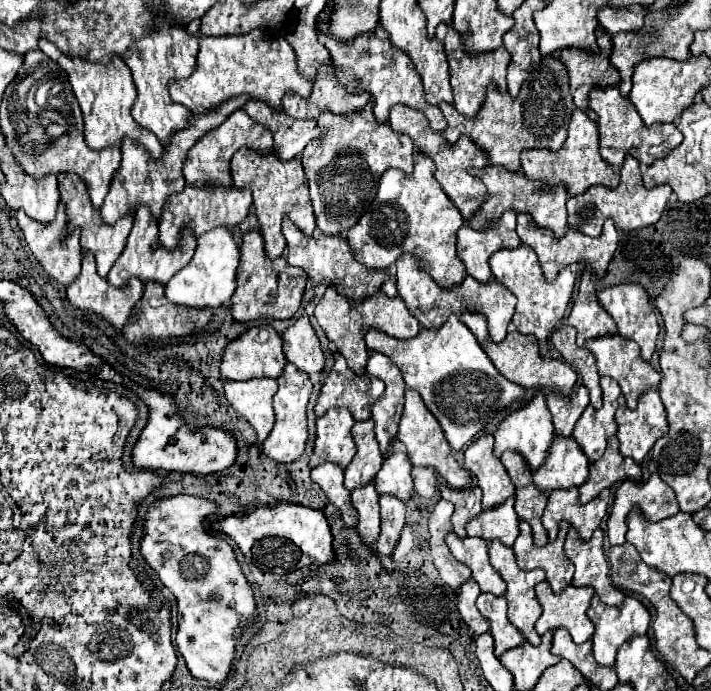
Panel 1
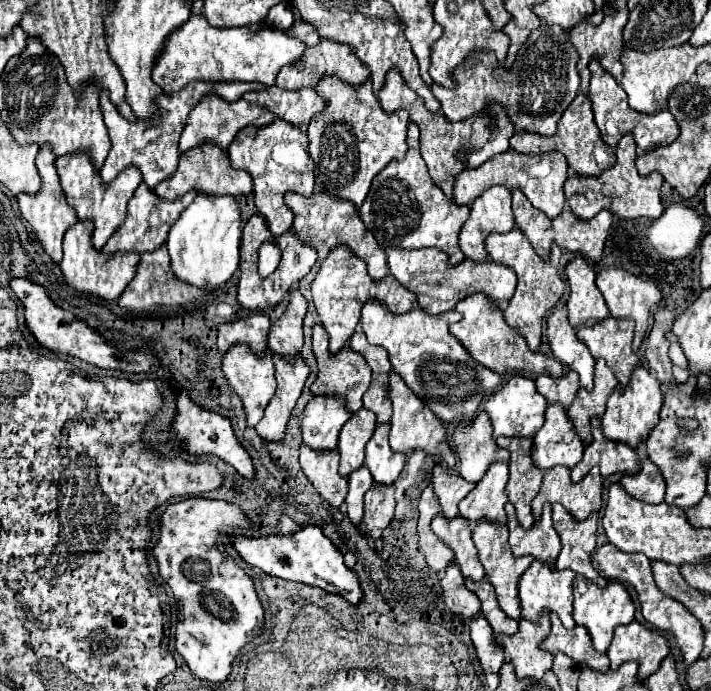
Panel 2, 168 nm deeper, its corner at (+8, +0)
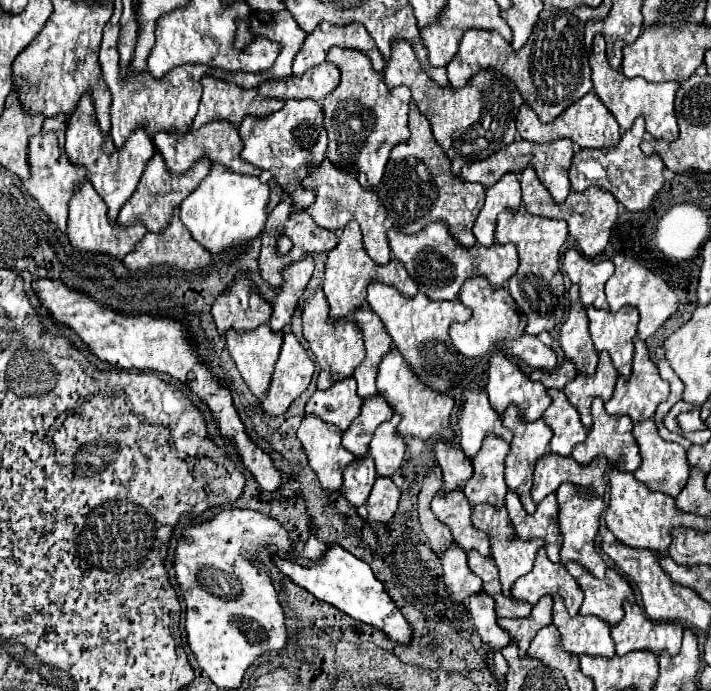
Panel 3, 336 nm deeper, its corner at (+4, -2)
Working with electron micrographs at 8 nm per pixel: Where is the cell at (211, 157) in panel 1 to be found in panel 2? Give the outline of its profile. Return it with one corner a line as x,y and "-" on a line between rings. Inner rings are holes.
206,94
196,108
190,112
186,128
182,132
180,138
180,152
190,150
192,146
196,146
198,142
216,142
222,148
228,148
228,144
234,140
234,136
238,134
238,130
242,130
242,126
254,124
254,126
266,126
274,120
274,114
258,104
250,104
246,100
236,100
236,102
226,102
222,100
218,94

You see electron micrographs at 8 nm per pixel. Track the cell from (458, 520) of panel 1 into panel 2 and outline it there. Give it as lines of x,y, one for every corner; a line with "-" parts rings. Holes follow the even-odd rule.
440,464
434,466
432,482
434,482
434,492
442,506
442,514
446,518
458,516
458,502
476,486
474,482
466,482
462,476
444,470

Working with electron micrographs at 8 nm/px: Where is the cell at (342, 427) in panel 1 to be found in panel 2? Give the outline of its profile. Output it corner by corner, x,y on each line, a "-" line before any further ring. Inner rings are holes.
312,396
302,412
304,444
316,450
336,450
340,428
350,416
342,396

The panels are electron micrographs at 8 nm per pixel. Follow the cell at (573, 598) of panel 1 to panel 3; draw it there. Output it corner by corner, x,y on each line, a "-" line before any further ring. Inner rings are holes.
540,548
534,560
532,572
526,576
520,576
514,582
512,596
516,600
522,600
534,606
542,596
556,596
556,594
564,598
568,614
576,616
584,600
580,586
562,564
552,564
546,552

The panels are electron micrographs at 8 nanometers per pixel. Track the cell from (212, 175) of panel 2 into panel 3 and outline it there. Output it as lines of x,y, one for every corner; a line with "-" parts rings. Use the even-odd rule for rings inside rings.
210,122
210,124
204,124
200,130
196,132
188,132
186,136
176,136
176,134
168,134
168,132
158,132
154,134
154,144
158,148
158,152
162,154
162,158
166,160
166,168
168,172
174,176
174,174
184,174
188,172
194,162
202,160
204,156
212,162
212,164
222,164
226,168
230,168
232,172
238,172
238,174
246,174
246,176
260,176
260,168
244,162
240,158
240,150
242,150
242,142
240,142
240,136
238,136
238,130
230,124
230,122

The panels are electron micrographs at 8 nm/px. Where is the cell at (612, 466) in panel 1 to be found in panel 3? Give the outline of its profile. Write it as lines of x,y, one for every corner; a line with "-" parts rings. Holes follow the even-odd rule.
594,398
592,402
592,418
594,418
594,424
588,432
588,438
578,444
572,452
572,458
578,462
578,464
590,464
596,456
604,454
610,462
610,466
616,466
618,470
626,470
626,472
636,472
638,470
638,464
640,464
640,452
638,452
638,444
632,436
632,420
628,416
610,416
606,410
604,410
604,402
600,398

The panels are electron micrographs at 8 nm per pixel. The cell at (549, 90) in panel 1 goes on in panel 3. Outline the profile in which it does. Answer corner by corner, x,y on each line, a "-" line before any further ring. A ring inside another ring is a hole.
544,8
536,22
528,42
514,52
512,46
496,32
468,30
460,40
460,52
446,66
450,88
462,88
472,76
484,70
502,72
522,92
524,104
528,104
542,124
550,124
568,106
578,102
592,90
588,52
584,48
584,22
580,22
570,10

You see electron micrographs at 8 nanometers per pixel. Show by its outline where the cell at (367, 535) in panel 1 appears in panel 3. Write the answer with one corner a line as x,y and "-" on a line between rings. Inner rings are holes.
366,456
362,460
354,460
346,470
344,470
344,498
354,506
366,504
370,496
370,488
374,486
376,480
376,468
372,456

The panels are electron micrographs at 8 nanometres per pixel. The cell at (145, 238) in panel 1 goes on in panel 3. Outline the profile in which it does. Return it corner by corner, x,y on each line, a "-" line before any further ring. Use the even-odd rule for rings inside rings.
156,152
150,158
150,162
148,162
148,166
146,166
146,170
144,170
144,174
140,178
140,184
138,184
134,196
122,206
120,216
118,216
118,226
128,228
128,226
132,226
136,222
142,222
150,232
162,232
162,230
166,230
170,226
170,216
174,214
174,208
178,208
182,204
182,200
190,192
194,192
194,188
198,188
198,184
206,178
206,172
210,172
210,162
204,158
204,160
196,162
186,172
186,176
184,174
182,176
170,176
168,170
166,170
164,158

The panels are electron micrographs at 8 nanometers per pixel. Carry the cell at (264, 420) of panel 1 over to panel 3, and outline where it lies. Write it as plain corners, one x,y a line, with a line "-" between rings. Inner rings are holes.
262,324
250,332
228,330
226,342
228,342
228,352
230,352
236,368
240,370
246,386
252,390
252,394
258,398
258,402
262,402
270,388
270,376
274,372
274,364
278,360
280,348
282,348
282,332
272,332
268,324

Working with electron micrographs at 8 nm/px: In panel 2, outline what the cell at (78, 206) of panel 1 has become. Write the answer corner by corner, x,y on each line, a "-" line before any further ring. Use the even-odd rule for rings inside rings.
82,150
60,156
56,160
56,170
58,170
58,176
60,176
62,188
64,188
66,196
68,196
68,200
70,200
72,208
76,210
78,218
90,218
90,220
94,220
96,228
94,228
94,234
92,234
92,242
100,250
106,244
106,240
112,236
112,232
116,230
116,226
124,222
128,200
134,196
138,184
142,182
140,170
136,166
128,166
112,182
104,184
102,178
100,178
100,174
98,174
98,170
94,168
94,164
90,160
90,154
82,152

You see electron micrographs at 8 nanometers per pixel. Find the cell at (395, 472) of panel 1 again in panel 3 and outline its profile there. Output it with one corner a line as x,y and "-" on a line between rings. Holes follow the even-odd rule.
394,414
388,422
380,424
380,428
374,432
374,438
370,442
370,456
376,462
376,474
392,478
394,472
400,468
404,458
404,440
396,436
398,426
398,414

